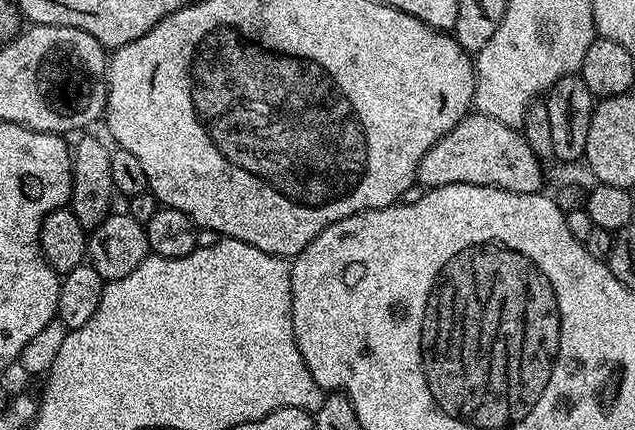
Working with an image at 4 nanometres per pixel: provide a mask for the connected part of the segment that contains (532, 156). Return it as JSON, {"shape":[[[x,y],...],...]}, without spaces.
{"shape":[[[472,111],[453,127],[447,135],[437,139],[419,164],[418,184],[424,190],[469,183],[470,185],[495,185],[505,191],[514,193],[537,193],[543,186],[543,165],[531,145],[522,137],[519,129],[509,127],[505,123],[497,123],[497,119],[489,119],[489,115]]]}

